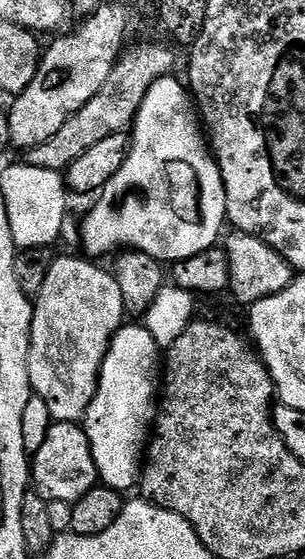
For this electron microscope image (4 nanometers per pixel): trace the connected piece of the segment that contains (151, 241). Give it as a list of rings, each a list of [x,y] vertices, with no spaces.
[[[177,77],[157,78],[148,88],[148,96],[144,96],[144,104],[140,104],[140,112],[134,117],[132,123],[132,137],[130,138],[130,151],[116,176],[108,180],[108,184],[97,195],[94,207],[86,214],[86,219],[82,218],[80,222],[80,246],[87,250],[85,253],[91,259],[101,259],[101,254],[113,255],[123,248],[127,250],[139,250],[148,256],[152,256],[156,261],[163,264],[173,264],[183,262],[208,248],[212,248],[218,241],[218,233],[221,232],[222,226],[226,222],[226,193],[224,192],[224,180],[218,167],[218,162],[214,158],[211,147],[204,137],[203,127],[200,125],[199,115],[196,113],[195,103],[192,101],[192,95],[185,85],[182,86],[177,82]]]

